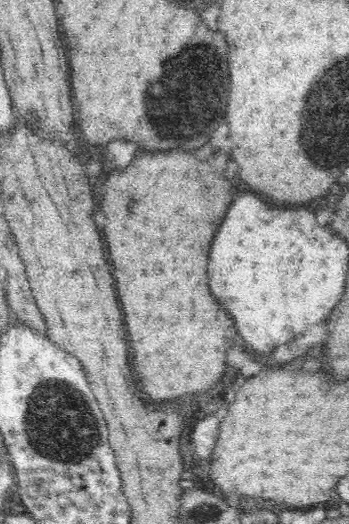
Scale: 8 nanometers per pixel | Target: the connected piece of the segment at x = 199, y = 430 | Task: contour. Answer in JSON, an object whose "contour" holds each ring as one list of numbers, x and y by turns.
{"contour":[[210,410,206,416,199,416,199,420,192,427,190,442,194,443,195,459,204,466,211,458,217,442,221,420]]}

